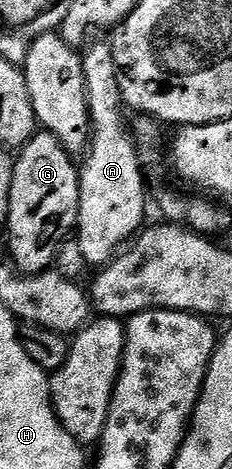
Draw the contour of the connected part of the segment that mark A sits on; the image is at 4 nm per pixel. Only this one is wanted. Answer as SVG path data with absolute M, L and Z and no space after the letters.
M109 43L92 45L84 50L81 58L86 98L89 100L91 136L87 148L89 158L79 165L79 215L75 240L83 250L86 266L100 267L107 264L126 242L136 237L147 220L145 177L141 174L143 162L130 126L127 121L125 125L125 117L121 114L123 102L113 46Z

